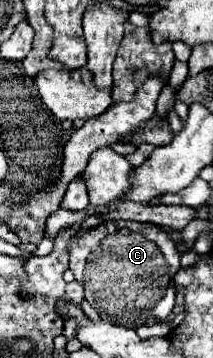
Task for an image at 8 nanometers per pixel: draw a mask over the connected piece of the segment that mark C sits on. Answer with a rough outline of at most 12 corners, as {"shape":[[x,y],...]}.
{"shape":[[113,220],[71,240],[101,318],[137,328],[175,306],[177,242]]}

